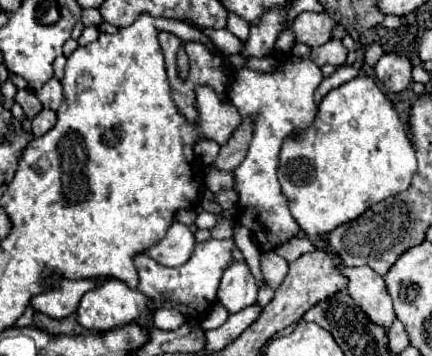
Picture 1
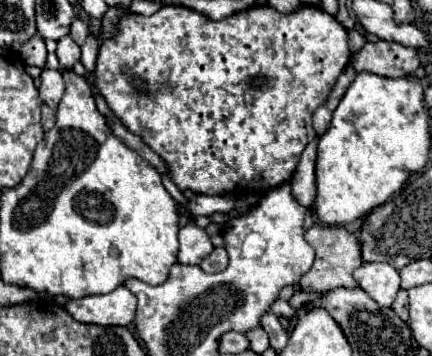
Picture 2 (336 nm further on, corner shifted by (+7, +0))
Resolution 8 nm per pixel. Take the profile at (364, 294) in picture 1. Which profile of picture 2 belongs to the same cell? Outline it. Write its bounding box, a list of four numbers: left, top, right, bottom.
[354,263,400,307]

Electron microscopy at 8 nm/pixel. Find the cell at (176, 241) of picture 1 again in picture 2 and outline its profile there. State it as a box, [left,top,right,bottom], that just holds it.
[178,223,214,265]

